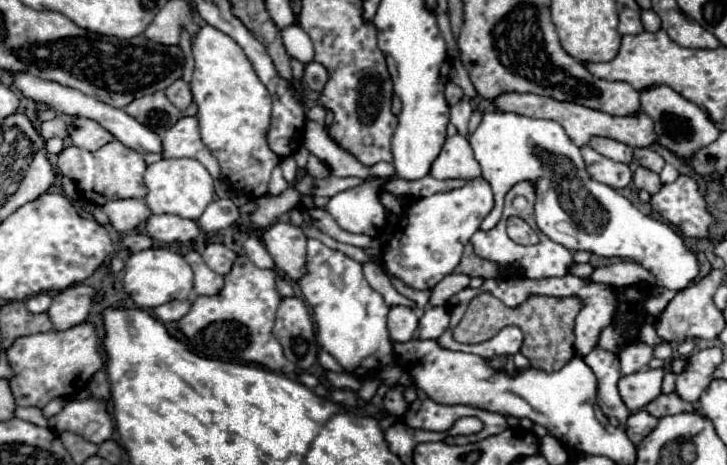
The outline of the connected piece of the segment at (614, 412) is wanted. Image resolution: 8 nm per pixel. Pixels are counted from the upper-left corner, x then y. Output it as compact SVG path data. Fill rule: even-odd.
M597 347L593 349L593 353L587 353L583 361L593 369L597 377L597 403L601 411L607 417L617 417L619 423L625 425L625 419L629 417L629 409L625 407L617 391L617 381L621 377L617 353Z

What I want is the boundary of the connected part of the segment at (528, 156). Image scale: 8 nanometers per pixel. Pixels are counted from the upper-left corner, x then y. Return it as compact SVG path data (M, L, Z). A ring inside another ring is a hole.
M493 111L483 115L483 121L469 137L469 143L481 165L481 177L491 183L495 195L495 207L481 223L483 231L497 225L505 191L519 181L535 181L537 227L551 241L569 251L589 251L609 259L633 259L655 275L657 285L671 291L681 291L695 281L699 273L697 255L687 249L683 237L656 218L629 213L629 207L633 205L623 199L621 193L593 181L585 171L579 147L565 135L557 121Z

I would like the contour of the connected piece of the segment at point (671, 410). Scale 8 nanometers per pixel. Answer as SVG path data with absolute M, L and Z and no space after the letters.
M661 393L645 409L655 417L665 417L665 415L675 415L675 413L701 413L697 405L681 401L681 397L677 397L677 393L669 393L669 395Z

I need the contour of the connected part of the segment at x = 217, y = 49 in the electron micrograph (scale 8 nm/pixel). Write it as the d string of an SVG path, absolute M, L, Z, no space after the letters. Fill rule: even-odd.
M211 25L199 29L193 41L193 59L195 59L195 73L191 81L191 93L199 107L197 119L201 129L201 139L209 147L215 159L219 159L223 175L229 179L233 191L247 195L249 199L257 199L267 193L271 171L279 165L279 157L267 145L267 131L271 123L271 95L265 85L259 81L257 73L249 65L243 49L225 33L217 31Z

